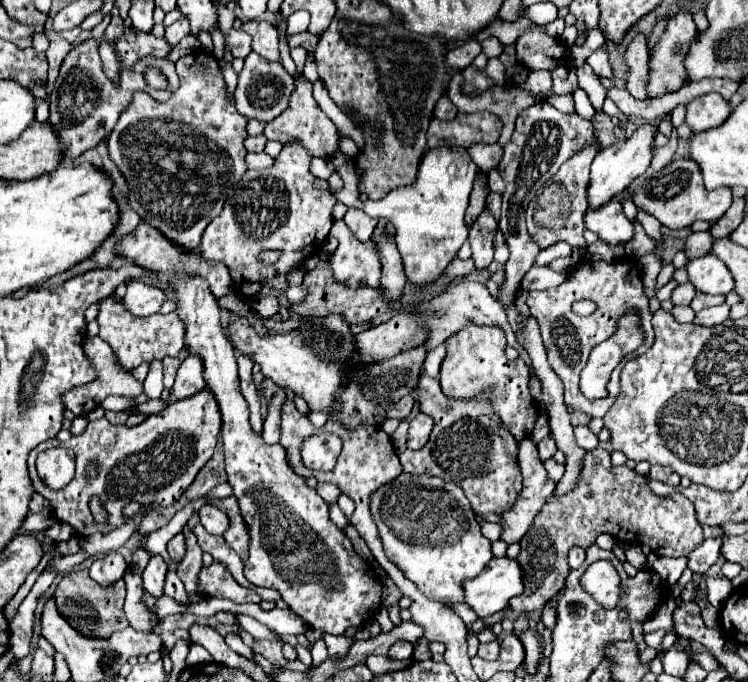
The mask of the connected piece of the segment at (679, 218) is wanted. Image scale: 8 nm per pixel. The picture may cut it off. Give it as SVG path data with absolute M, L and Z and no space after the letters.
M676 159L668 163L658 175L650 179L650 183L642 183L636 187L632 201L636 207L642 207L650 215L654 215L662 225L670 229L690 227L696 219L702 221L716 221L720 219L728 207L732 205L732 189L730 187L718 187L714 191L708 191L702 181L702 171L694 159Z

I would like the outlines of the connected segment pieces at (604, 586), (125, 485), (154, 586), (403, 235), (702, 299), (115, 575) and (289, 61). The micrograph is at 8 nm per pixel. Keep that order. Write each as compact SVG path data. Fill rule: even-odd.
M610 561L592 563L582 575L582 587L586 587L602 607L614 607L614 601L620 601L624 595L620 575Z
M204 387L202 391L186 399L170 403L162 413L148 415L146 421L132 429L128 429L126 425L112 425L106 417L102 417L98 421L90 421L82 435L74 435L66 443L60 443L58 439L40 443L32 449L28 459L30 477L34 489L46 499L50 499L54 515L60 521L70 523L76 535L84 537L92 533L110 533L112 529L130 521L130 517L122 513L124 505L130 501L166 501L166 507L174 505L180 499L180 495L190 487L198 471L212 457L220 431L222 415L218 401L214 393L208 387ZM50 447L66 447L74 449L76 453L76 475L64 489L58 491L50 489L36 471L38 453ZM88 461L98 461L100 465L100 473L96 479L84 477L84 467ZM92 495L98 495L106 505L106 511L110 513L108 525L100 525L92 519L92 513L88 509L88 501Z
M156 553L150 555L150 561L142 573L142 581L144 581L144 589L154 595L160 597L162 595L162 585L164 585L164 577L166 577L168 565L164 563L164 559Z
M438 145L434 149L426 149L416 181L404 187L392 189L380 201L361 201L356 185L358 178L354 162L342 151L334 152L329 160L341 176L344 186L336 193L338 201L348 207L362 207L362 211L370 217L386 217L396 227L396 243L404 261L404 269L410 281L418 285L426 285L438 279L444 267L456 257L462 243L468 239L468 227L464 225L464 213L468 207L468 197L474 185L474 177L478 167L470 159L468 151L456 145Z
M696 293L694 299L692 299L692 303L690 303L690 307L692 307L694 311L700 311L700 309L704 309L704 307L712 307L712 305L720 305L720 303L724 303L724 297L722 297L722 295Z
M114 551L114 553L98 557L90 565L90 577L94 581L98 581L100 585L106 587L106 585L122 579L124 573L126 573L126 569L128 569L128 563L124 561L124 557L118 551Z
M281 33L279 34L279 39L280 39L280 57L282 65L287 70L287 72L290 73L290 75L292 75L293 77L295 77L296 75L300 75L293 59L290 56L290 47L287 42L287 35Z

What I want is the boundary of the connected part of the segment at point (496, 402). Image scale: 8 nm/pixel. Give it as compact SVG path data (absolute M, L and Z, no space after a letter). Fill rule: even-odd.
M466 325L462 331L454 333L446 339L446 357L440 369L440 385L442 391L450 397L474 397L482 387L492 385L496 395L492 399L494 409L498 409L502 423L510 429L516 439L530 437L534 419L538 413L538 405L528 391L530 367L522 359L510 361L506 357L506 337L500 327L488 325Z

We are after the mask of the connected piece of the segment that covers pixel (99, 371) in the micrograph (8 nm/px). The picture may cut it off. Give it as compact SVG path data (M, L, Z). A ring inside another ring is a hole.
M86 337L82 351L84 351L86 359L90 361L92 369L96 371L96 377L94 377L90 383L72 387L72 391L66 391L66 393L62 395L64 405L66 405L74 415L86 415L86 413L90 413L90 411L96 409L96 407L102 403L102 399L106 399L108 395L136 397L136 395L142 393L142 383L136 381L130 373L126 373L126 371L118 365L118 361L114 359L114 351L110 351L110 347L108 347L106 341L102 341L100 337Z

